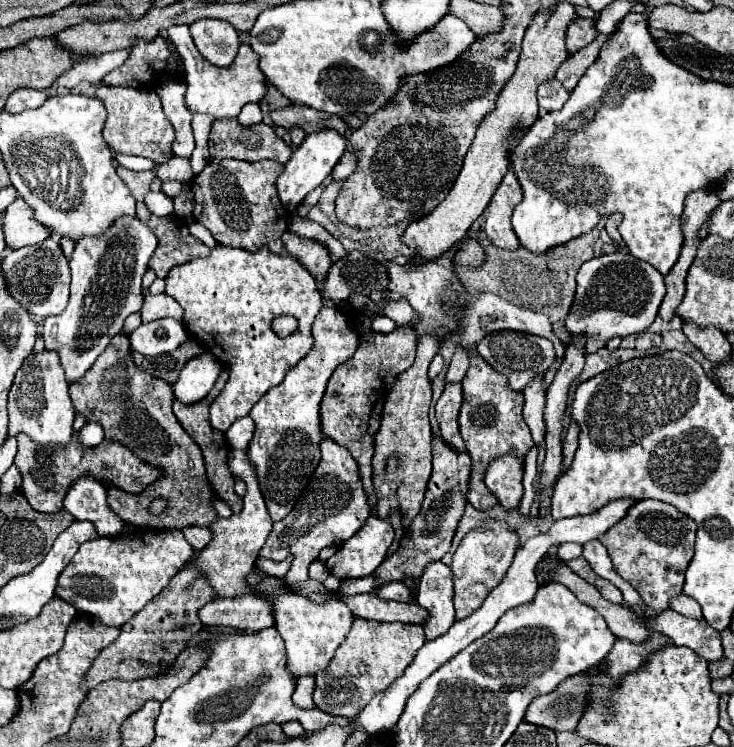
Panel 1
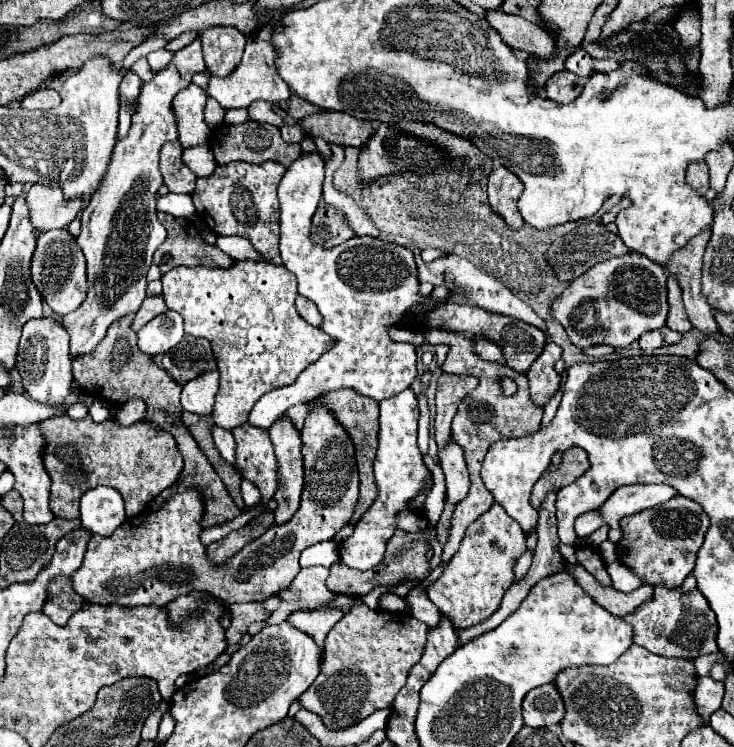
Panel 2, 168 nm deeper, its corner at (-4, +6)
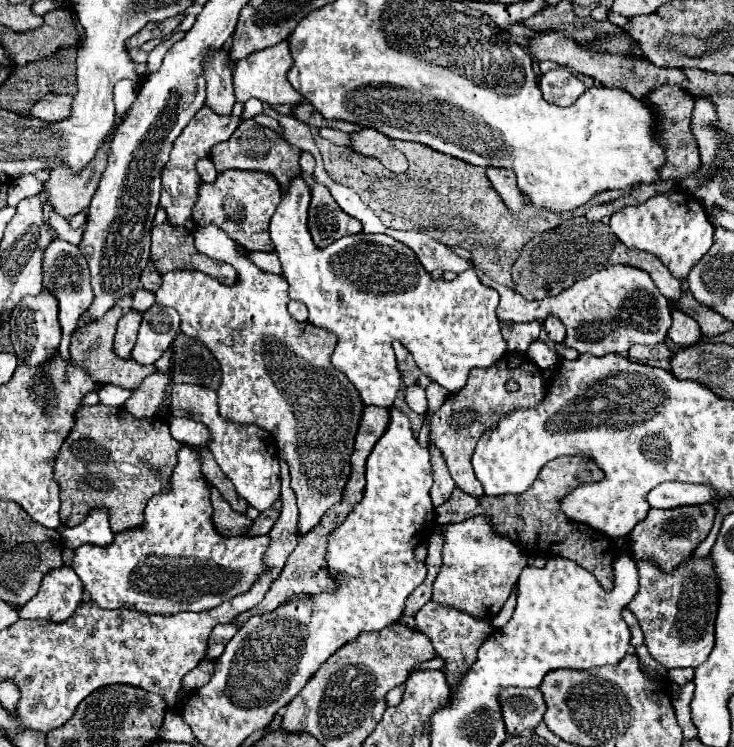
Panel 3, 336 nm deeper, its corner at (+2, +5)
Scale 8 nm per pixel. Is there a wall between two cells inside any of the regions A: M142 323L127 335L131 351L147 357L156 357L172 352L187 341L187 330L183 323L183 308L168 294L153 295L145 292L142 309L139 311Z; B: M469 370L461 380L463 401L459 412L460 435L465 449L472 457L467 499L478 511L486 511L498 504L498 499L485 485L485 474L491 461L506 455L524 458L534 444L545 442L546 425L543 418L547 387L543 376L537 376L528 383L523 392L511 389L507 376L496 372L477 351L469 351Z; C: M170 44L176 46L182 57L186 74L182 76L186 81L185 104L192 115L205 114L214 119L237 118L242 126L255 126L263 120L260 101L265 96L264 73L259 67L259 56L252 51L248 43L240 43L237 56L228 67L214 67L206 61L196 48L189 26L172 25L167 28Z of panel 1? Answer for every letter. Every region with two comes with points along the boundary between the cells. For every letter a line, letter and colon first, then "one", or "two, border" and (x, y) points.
A: two, border (143, 323), (167, 317), (173, 317), (182, 323)
B: two, border (523, 392), (522, 417), (535, 443)
C: two, border (258, 103), (249, 101), (239, 111), (237, 117)

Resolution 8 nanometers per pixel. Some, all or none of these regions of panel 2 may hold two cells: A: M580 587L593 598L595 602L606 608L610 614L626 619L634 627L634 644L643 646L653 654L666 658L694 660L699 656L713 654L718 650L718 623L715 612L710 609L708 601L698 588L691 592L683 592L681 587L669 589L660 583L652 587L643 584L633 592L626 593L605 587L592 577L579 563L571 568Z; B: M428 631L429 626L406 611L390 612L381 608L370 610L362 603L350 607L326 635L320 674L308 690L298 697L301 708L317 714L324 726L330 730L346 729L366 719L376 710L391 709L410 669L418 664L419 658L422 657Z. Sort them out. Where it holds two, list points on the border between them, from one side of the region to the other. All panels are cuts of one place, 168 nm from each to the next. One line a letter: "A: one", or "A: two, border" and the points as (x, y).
A: two, border (653, 587), (652, 596), (625, 618)
B: one

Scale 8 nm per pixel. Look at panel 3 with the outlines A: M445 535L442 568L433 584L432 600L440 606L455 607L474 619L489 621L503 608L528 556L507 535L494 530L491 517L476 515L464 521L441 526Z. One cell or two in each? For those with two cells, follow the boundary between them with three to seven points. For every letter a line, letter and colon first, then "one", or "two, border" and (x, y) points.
A: one

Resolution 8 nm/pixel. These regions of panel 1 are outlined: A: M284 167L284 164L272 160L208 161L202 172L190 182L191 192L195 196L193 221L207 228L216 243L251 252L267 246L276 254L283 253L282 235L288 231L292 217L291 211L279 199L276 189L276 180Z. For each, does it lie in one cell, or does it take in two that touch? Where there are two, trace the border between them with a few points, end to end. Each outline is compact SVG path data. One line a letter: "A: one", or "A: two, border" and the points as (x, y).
A: one

